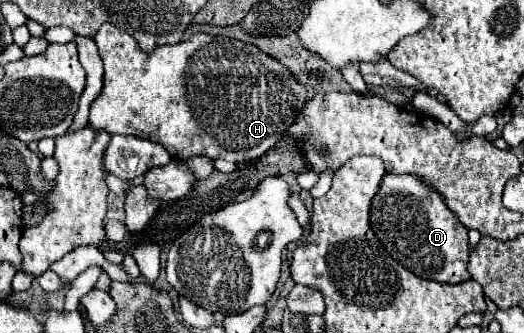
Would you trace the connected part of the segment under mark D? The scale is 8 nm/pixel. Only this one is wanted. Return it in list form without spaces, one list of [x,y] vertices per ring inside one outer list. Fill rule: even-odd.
[[[387,174],[373,198],[371,224],[383,248],[413,274],[445,284],[467,282],[471,278],[467,272],[467,228],[457,224],[455,214],[449,212],[443,198],[419,178],[409,174]]]

